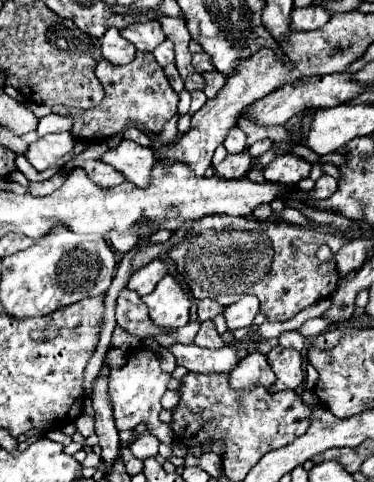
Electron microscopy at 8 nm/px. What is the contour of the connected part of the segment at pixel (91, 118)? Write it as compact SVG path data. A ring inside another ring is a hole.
M136 53L136 59L128 65L112 65L108 61L100 61L96 67L96 75L106 91L106 97L100 105L92 109L70 109L70 107L52 107L52 113L68 115L74 119L72 135L82 141L104 141L112 135L118 135L126 123L138 121L146 125L152 133L160 133L164 123L176 115L178 93L168 85L164 69L154 61L152 53Z

